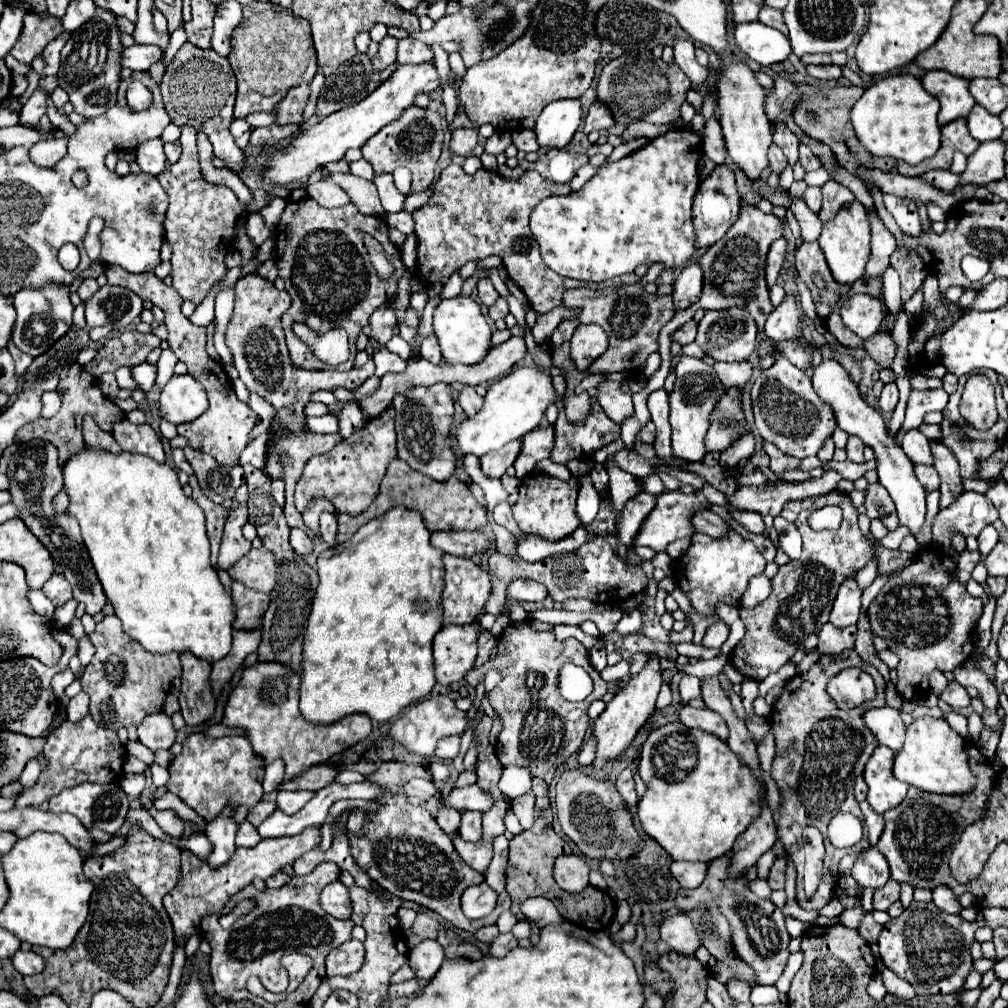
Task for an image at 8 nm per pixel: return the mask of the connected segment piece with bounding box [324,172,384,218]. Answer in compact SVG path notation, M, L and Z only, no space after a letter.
M342 172L330 174L324 180L331 180L340 188L344 188L346 194L350 196L352 204L362 214L372 214L378 218L384 216L384 208L380 206L380 198L378 198L378 192L376 192L376 186L372 180L360 180L354 174L342 174Z

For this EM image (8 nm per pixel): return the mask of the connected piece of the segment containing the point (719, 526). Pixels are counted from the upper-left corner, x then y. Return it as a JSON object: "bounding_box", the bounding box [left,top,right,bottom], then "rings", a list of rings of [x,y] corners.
{"bounding_box":[690,510,730,538],"rings":[[[696,510],[690,516],[690,524],[692,524],[694,532],[702,532],[702,534],[708,534],[712,538],[720,538],[730,530],[730,526],[710,510]]]}

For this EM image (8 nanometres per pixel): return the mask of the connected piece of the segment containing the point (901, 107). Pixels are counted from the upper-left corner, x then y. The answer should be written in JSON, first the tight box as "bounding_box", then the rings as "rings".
{"bounding_box":[850,74,940,164],"rings":[[[904,74],[904,76],[886,76],[874,82],[870,88],[864,90],[862,98],[854,104],[850,112],[850,120],[860,144],[874,156],[892,156],[896,160],[904,160],[908,164],[920,164],[922,160],[930,158],[940,148],[940,126],[936,122],[938,114],[938,100],[928,94],[920,80]]]}

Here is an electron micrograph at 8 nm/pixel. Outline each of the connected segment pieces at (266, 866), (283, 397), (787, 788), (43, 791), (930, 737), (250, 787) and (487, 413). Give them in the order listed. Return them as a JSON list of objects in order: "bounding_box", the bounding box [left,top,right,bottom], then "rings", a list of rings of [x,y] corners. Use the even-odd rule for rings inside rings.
[{"bounding_box":[164,824,322,940],"rings":[[[314,824],[306,830],[302,830],[298,836],[284,836],[284,838],[262,838],[252,848],[238,848],[236,854],[224,864],[222,868],[210,868],[204,860],[194,856],[188,850],[182,850],[182,876],[174,890],[170,890],[164,896],[164,908],[172,920],[174,936],[176,940],[190,938],[198,934],[200,920],[206,914],[220,914],[224,904],[238,892],[242,892],[246,886],[254,882],[254,878],[268,880],[276,872],[280,872],[286,864],[294,864],[302,854],[316,850],[322,842],[320,826]]]},{"bounding_box":[226,274,374,530],"rings":[[[248,274],[248,276],[244,276],[244,278],[240,278],[238,282],[236,282],[236,304],[234,304],[234,314],[232,314],[232,318],[230,318],[230,322],[228,322],[228,328],[226,328],[226,346],[228,346],[228,350],[232,352],[232,360],[234,360],[234,366],[236,366],[236,370],[240,372],[240,380],[246,384],[246,388],[250,390],[250,392],[256,392],[258,396],[262,396],[266,402],[270,402],[274,408],[276,408],[276,416],[272,418],[272,422],[270,422],[270,430],[272,430],[272,440],[270,440],[270,446],[268,446],[268,452],[266,452],[266,466],[264,466],[264,472],[270,476],[270,478],[282,478],[284,482],[286,482],[286,506],[284,506],[284,516],[286,516],[286,520],[288,520],[288,526],[290,528],[304,528],[304,530],[308,530],[306,526],[304,526],[304,522],[302,522],[302,514],[294,508],[294,502],[292,502],[292,496],[294,496],[294,484],[296,484],[296,480],[300,478],[300,472],[304,470],[304,464],[308,462],[308,458],[312,458],[312,456],[316,456],[316,454],[324,454],[324,452],[328,452],[328,450],[332,450],[340,440],[342,440],[342,436],[340,434],[316,434],[316,432],[308,432],[308,430],[304,430],[304,424],[306,424],[306,414],[304,414],[304,408],[306,408],[306,404],[310,402],[310,396],[314,394],[314,392],[318,392],[318,390],[334,390],[334,388],[348,388],[348,390],[352,390],[352,388],[356,388],[356,386],[360,386],[364,380],[368,380],[372,374],[374,374],[374,366],[360,366],[360,368],[350,368],[350,370],[346,370],[346,372],[338,372],[338,370],[306,370],[306,368],[300,368],[300,366],[296,366],[294,362],[292,362],[292,358],[290,358],[290,354],[288,354],[288,348],[286,348],[286,340],[284,340],[284,330],[282,330],[282,322],[280,322],[280,316],[286,312],[290,308],[290,296],[288,296],[288,292],[286,290],[278,290],[274,284],[270,284],[268,280],[264,280],[264,278],[260,278],[258,274]]]},{"bounding_box":[772,650,884,910],"rings":[[[854,650],[836,654],[836,656],[822,656],[808,672],[796,674],[792,680],[786,682],[780,698],[776,700],[776,710],[772,716],[772,728],[776,736],[776,756],[772,762],[772,778],[776,780],[780,792],[784,792],[786,802],[778,820],[778,838],[782,840],[788,858],[796,864],[796,898],[800,908],[804,910],[820,910],[834,894],[834,886],[838,880],[838,862],[844,854],[868,848],[868,832],[864,830],[864,836],[858,846],[854,848],[834,848],[826,838],[826,882],[820,884],[818,892],[812,898],[806,898],[804,894],[803,867],[805,856],[802,847],[802,828],[816,826],[826,836],[828,822],[838,812],[850,812],[858,820],[862,820],[862,812],[858,808],[858,802],[854,800],[854,780],[858,774],[864,772],[864,764],[868,762],[868,756],[872,756],[874,748],[878,746],[878,740],[864,728],[862,712],[872,706],[884,704],[884,678],[876,668],[866,664]],[[844,668],[860,668],[866,670],[874,682],[876,682],[876,698],[868,700],[852,710],[840,710],[836,708],[836,702],[828,696],[826,684],[832,676],[836,676]]]},{"bounding_box":[16,716,126,808],"rings":[[[86,716],[80,722],[62,722],[46,740],[44,754],[50,760],[48,770],[44,770],[36,782],[34,788],[24,790],[16,802],[18,808],[26,806],[38,806],[46,798],[58,794],[62,788],[72,788],[82,782],[98,782],[98,784],[108,784],[114,778],[120,776],[122,764],[126,750],[120,744],[118,736],[114,730],[100,728],[90,716]]]},{"bounding_box":[894,718,972,794],"rings":[[[916,718],[906,730],[906,742],[894,758],[894,776],[910,786],[934,794],[964,794],[972,792],[972,774],[968,756],[964,752],[964,738],[960,738],[944,718]]]},{"bounding_box":[166,734,264,822],"rings":[[[190,734],[182,742],[182,754],[174,758],[168,768],[170,780],[166,788],[180,796],[194,812],[207,822],[214,819],[224,808],[248,806],[252,810],[264,796],[260,760],[252,756],[252,746],[244,736],[224,736],[208,738],[204,734]]]},{"bounding_box":[454,366,554,456],"rings":[[[536,366],[532,368],[518,368],[506,378],[496,380],[486,396],[484,406],[478,414],[462,420],[454,428],[454,440],[462,454],[474,454],[484,456],[492,450],[500,450],[504,444],[512,440],[520,440],[524,434],[538,428],[546,406],[554,402],[554,388],[552,388],[552,376]]]}]

